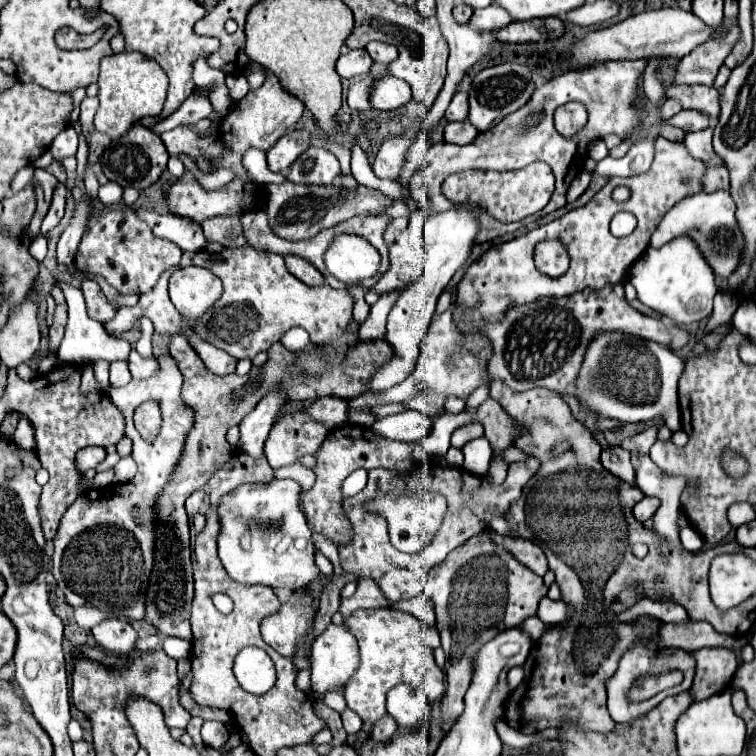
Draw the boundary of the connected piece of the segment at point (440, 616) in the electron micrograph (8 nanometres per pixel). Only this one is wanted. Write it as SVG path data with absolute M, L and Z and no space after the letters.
M489 532L467 540L455 548L441 564L433 566L423 592L433 600L441 648L445 650L447 692L441 700L443 716L457 718L463 712L463 696L473 678L473 656L481 644L493 640L503 630L519 626L525 618L537 614L539 600L547 596L543 578L513 558L511 552L491 540Z

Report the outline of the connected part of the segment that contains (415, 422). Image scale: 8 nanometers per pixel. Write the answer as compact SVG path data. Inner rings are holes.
M405 410L399 414L391 414L385 418L375 420L371 426L373 432L377 432L383 438L399 440L399 442L419 442L427 436L431 428L431 418L423 416L417 410Z

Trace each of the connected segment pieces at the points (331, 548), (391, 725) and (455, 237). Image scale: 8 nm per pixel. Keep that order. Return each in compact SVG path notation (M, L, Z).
M313 534L313 542L315 542L315 548L317 548L323 556L327 556L327 558L331 560L334 566L334 574L343 574L344 570L341 568L339 562L338 548L335 542L331 542L331 540L329 540L327 536L323 536L323 534Z
M387 714L385 718L381 718L375 726L373 726L373 730L371 730L371 738L375 740L375 742L391 742L391 738L397 734L397 722Z
M457 206L449 212L441 212L441 214L435 214L435 216L429 216L426 219L424 225L426 254L423 275L419 282L405 288L405 292L399 296L397 304L389 312L387 342L393 346L395 356L393 356L391 366L383 366L381 370L377 370L377 374L373 376L373 380L369 384L371 386L369 392L383 392L383 390L403 382L413 372L417 356L419 356L419 344L429 330L429 322L433 318L437 298L445 290L445 286L449 284L453 274L469 258L471 248L475 246L477 234L479 234L479 218L463 206Z

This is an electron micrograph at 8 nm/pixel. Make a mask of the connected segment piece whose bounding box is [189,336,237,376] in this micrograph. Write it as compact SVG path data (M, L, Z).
M191 336L191 338L189 338L189 344L195 348L195 352L199 354L199 358L205 362L205 366L207 366L213 374L225 376L225 374L235 372L237 360L231 358L227 352L223 352L223 350L219 350L219 348L215 348L215 346L209 346L209 344L203 342L199 336Z

